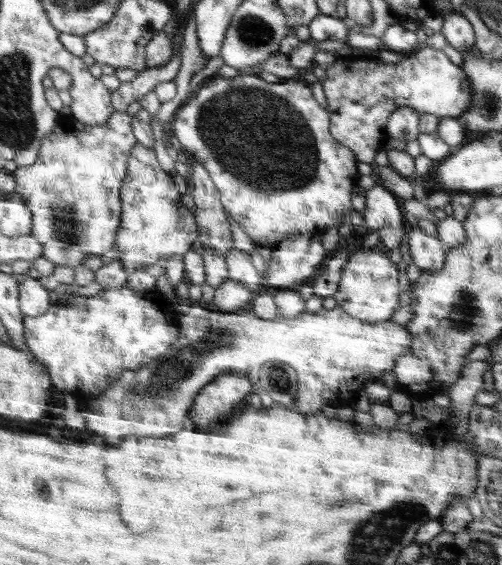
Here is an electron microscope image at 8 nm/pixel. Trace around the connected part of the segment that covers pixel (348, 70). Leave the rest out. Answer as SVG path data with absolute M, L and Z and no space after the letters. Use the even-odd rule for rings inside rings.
M423 47L420 51L410 53L409 55L402 55L400 62L398 63L381 63L379 59L357 59L357 61L349 61L348 59L341 59L335 61L333 65L326 69L325 80L322 81L322 86L324 93L326 95L327 105L329 108L329 113L332 113L332 136L337 138L343 145L349 146L349 149L353 150L356 154L356 158L363 163L369 163L371 165L375 164L376 156L383 149L383 145L388 139L388 117L396 111L397 108L409 107L416 109L421 114L432 113L438 115L440 118L460 118L464 115L465 111L472 104L472 82L469 81L468 75L464 73L461 65L458 62L453 62L449 59L448 50L439 50L433 47Z

